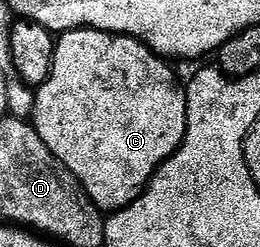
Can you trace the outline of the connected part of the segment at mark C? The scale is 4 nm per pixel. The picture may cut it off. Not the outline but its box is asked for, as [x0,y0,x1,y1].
[30,29,188,213]

